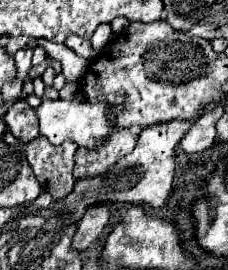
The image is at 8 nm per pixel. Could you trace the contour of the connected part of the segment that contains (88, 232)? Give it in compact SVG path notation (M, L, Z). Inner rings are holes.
M93 204L87 208L87 212L83 214L77 232L75 232L75 240L73 240L73 248L75 250L85 250L89 248L99 234L103 232L103 228L109 222L109 204Z

